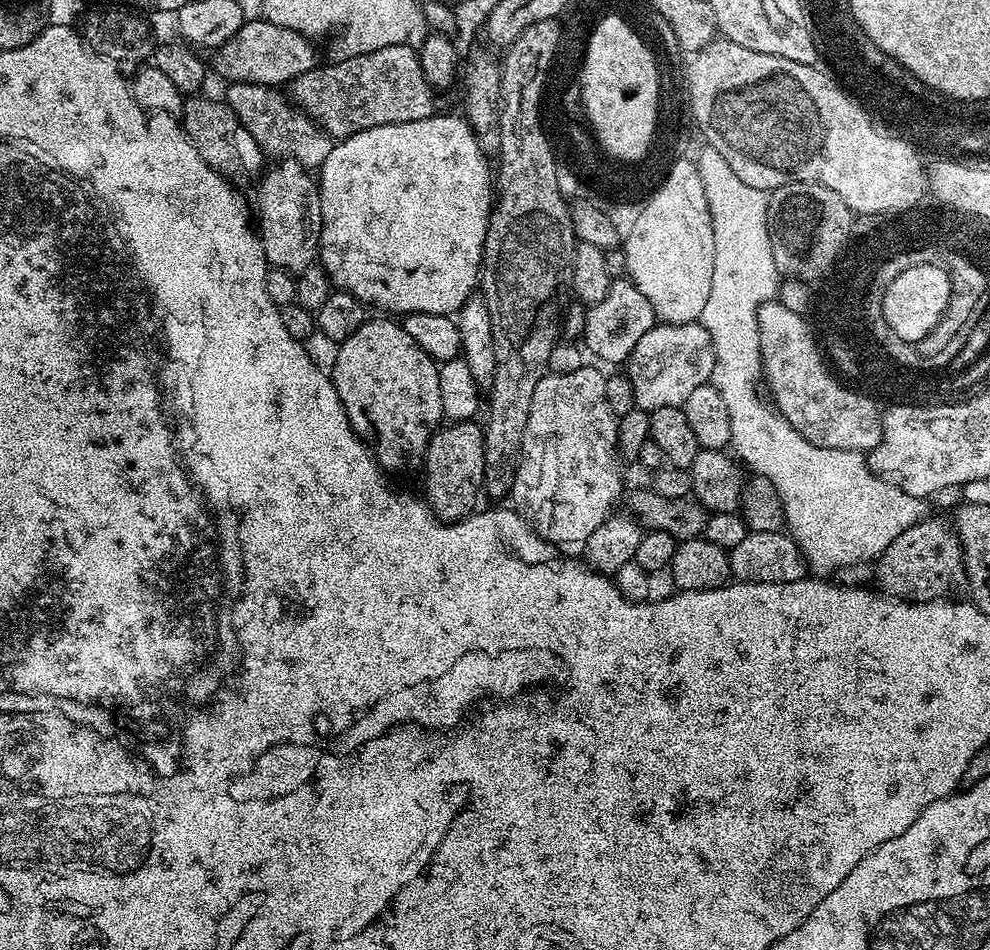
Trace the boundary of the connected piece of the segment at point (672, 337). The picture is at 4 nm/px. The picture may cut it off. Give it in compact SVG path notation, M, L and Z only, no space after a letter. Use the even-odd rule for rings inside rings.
M699 322L690 324L657 323L656 327L646 330L646 334L642 334L638 346L626 361L626 375L633 386L635 407L643 408L649 414L662 406L674 406L675 408L683 406L686 398L690 398L692 391L698 390L698 386L711 381L713 368L714 346L712 339L703 324Z

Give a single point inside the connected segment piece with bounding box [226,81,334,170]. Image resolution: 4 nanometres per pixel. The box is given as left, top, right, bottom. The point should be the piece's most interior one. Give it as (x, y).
(281, 129)

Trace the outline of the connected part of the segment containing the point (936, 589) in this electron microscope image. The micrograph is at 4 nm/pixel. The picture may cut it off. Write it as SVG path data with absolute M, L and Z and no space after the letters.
M925 518L919 520L910 530L902 530L890 546L875 561L876 580L879 591L886 596L899 596L901 598L944 598L956 584L956 579L964 576L964 551L960 545L960 538L956 534L956 529L951 523L944 520L932 520Z

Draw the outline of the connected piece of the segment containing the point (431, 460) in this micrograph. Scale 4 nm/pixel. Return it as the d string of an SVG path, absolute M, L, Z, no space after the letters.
M457 420L437 428L432 433L424 455L423 472L423 495L436 519L441 522L464 519L477 507L476 495L479 497L484 487L483 427L479 423L476 425L472 420Z

